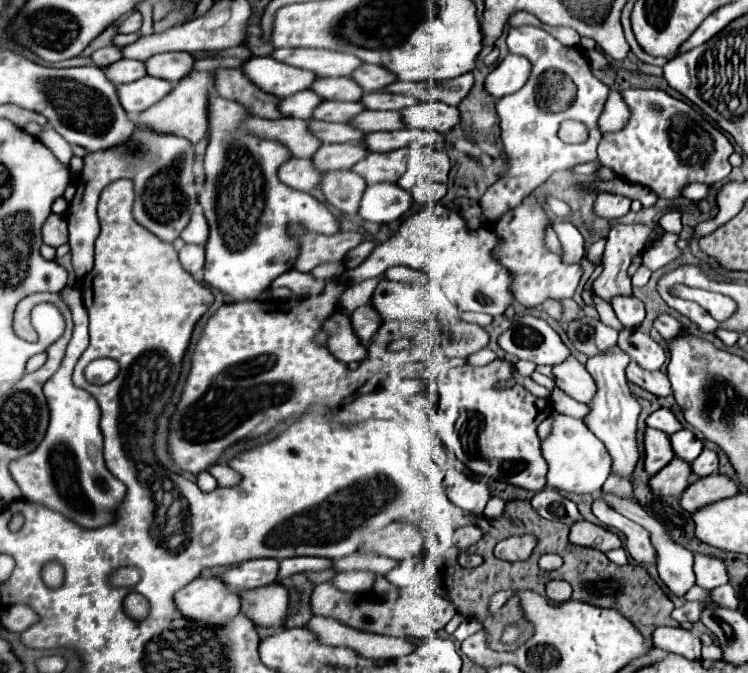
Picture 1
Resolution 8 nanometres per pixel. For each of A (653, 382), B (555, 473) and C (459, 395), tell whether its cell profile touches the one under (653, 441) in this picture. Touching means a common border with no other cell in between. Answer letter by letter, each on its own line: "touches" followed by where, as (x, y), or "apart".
A: apart
B: apart
C: apart

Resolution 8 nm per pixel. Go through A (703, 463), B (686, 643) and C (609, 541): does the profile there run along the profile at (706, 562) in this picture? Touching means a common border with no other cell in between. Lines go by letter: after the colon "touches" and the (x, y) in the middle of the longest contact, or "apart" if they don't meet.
A: apart
B: apart
C: apart

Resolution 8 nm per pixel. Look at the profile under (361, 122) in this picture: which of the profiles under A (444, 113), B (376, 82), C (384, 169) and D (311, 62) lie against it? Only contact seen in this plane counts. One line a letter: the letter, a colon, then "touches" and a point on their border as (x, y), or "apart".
A: touches (402, 119)
B: apart
C: apart
D: apart

